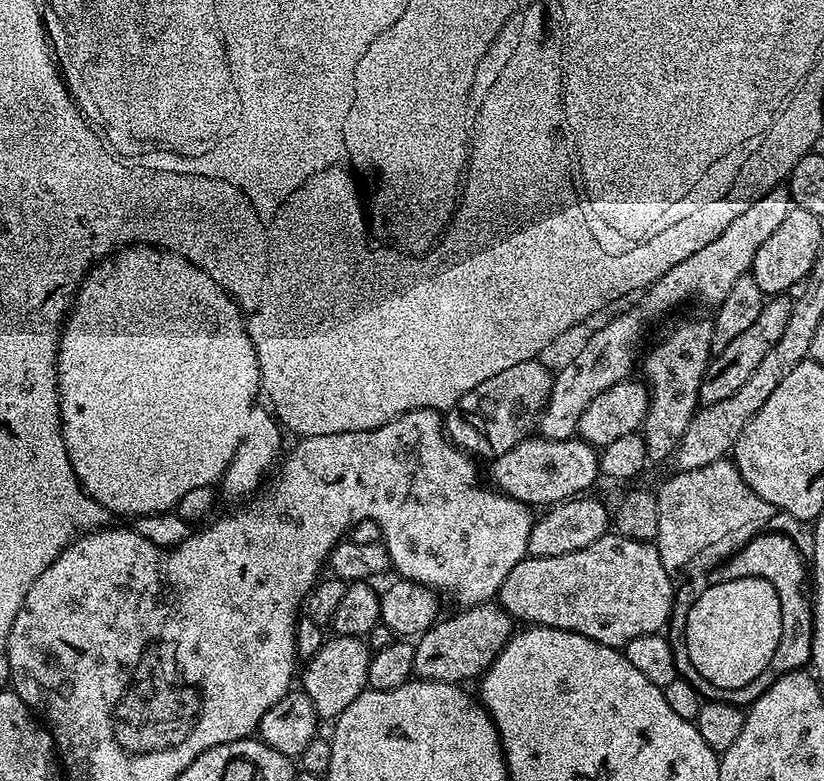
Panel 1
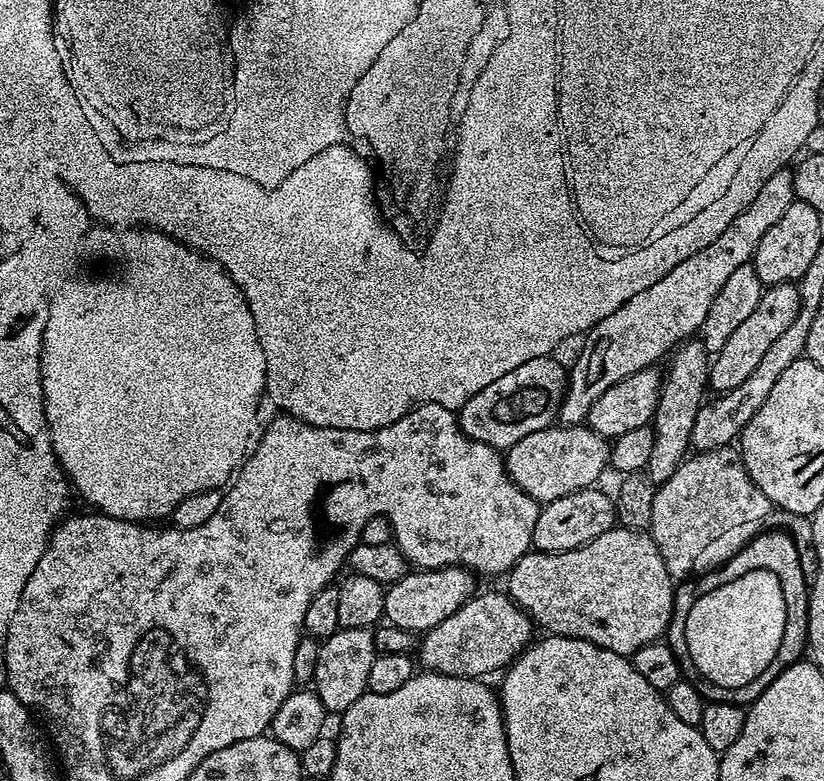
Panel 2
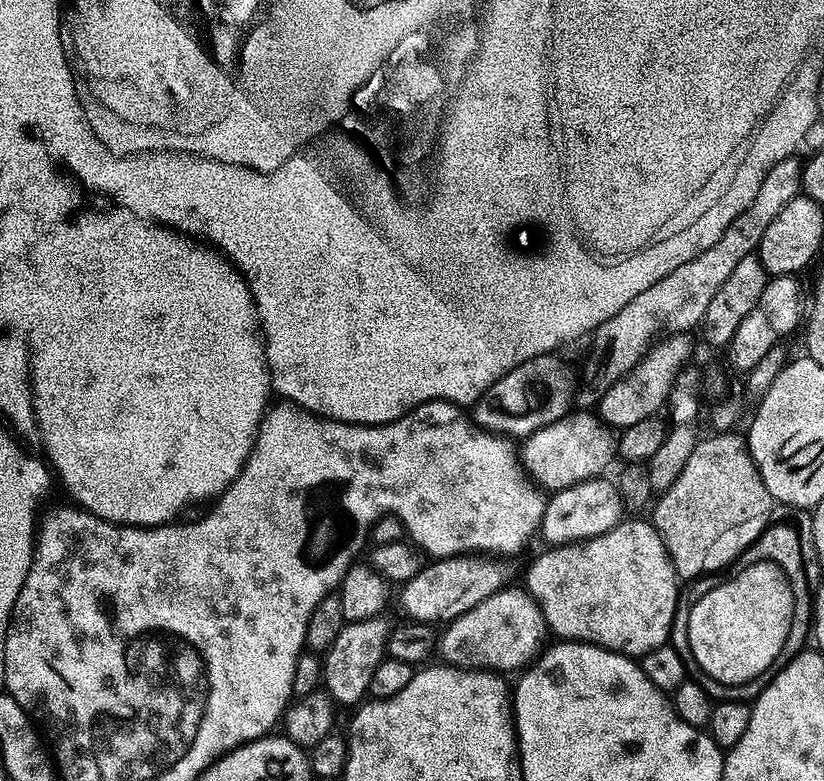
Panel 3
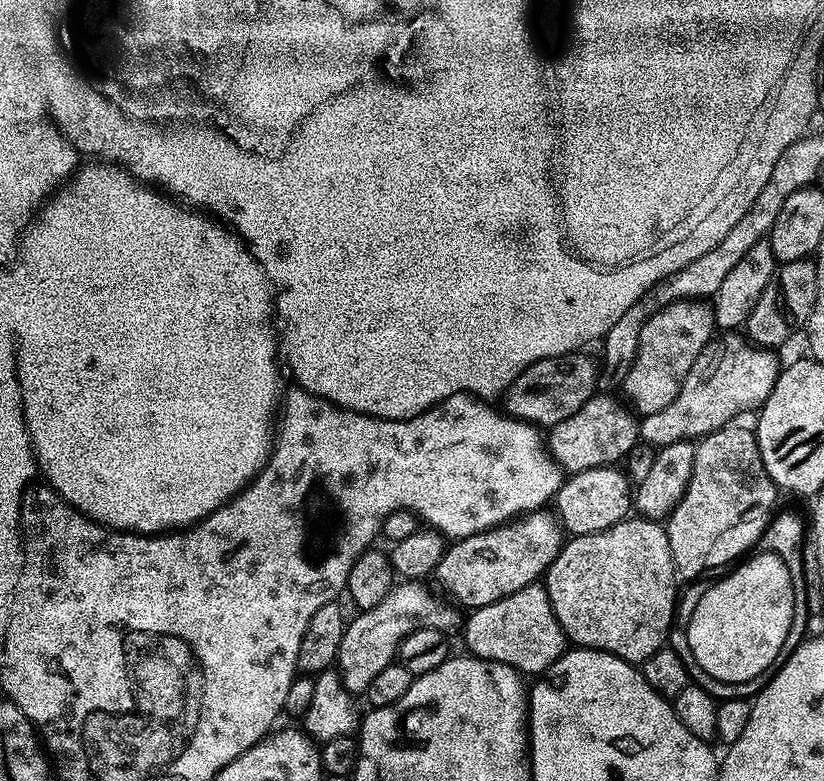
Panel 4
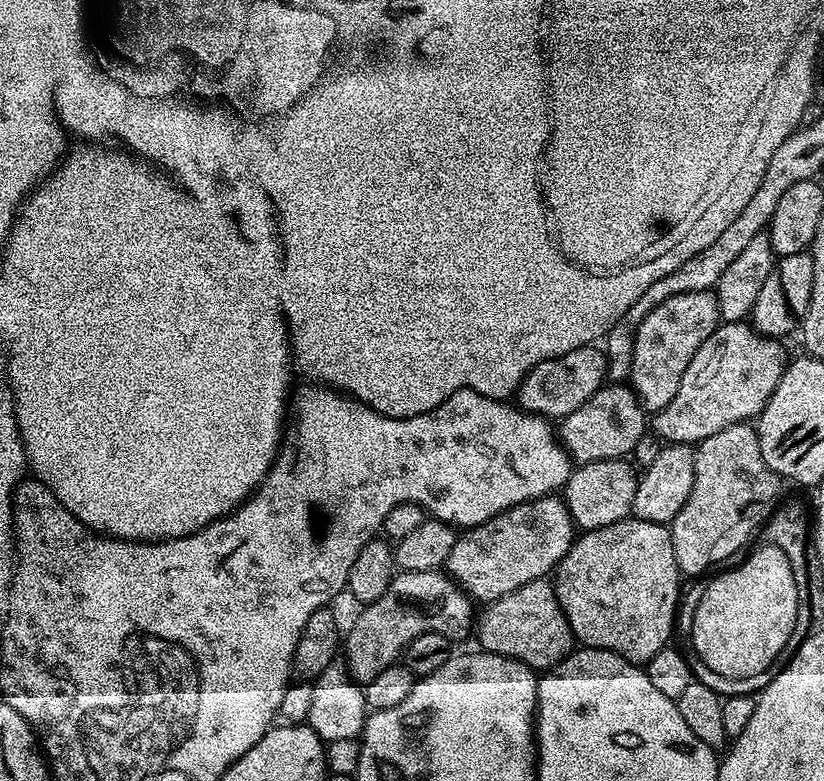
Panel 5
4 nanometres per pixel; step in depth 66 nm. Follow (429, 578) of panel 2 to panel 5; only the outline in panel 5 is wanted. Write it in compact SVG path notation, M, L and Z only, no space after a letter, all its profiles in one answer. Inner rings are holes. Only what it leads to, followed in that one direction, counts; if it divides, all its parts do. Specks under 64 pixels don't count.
M537 497L512 507L479 527L463 531L450 550L445 569L475 601L489 604L526 582L547 577L560 564L576 537L576 527L561 497Z

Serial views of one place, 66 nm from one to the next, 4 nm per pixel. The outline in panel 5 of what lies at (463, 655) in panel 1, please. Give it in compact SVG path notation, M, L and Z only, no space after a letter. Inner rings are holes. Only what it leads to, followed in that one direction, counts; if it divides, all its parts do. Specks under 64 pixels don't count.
M543 578L526 582L522 585L522 587L514 590L512 593L505 594L505 596L500 600L495 600L492 603L489 603L483 610L485 610L485 612L482 613L481 616L479 613L478 619L475 621L474 636L477 636L477 638L480 639L479 647L485 652L493 652L499 656L508 656L511 660L522 662L533 670L552 670L555 669L556 665L559 664L560 661L564 660L568 656L569 652L573 651L574 637L572 635L572 631L570 630L570 622L566 622L566 614L562 614L562 606L558 606L556 590L551 579Z

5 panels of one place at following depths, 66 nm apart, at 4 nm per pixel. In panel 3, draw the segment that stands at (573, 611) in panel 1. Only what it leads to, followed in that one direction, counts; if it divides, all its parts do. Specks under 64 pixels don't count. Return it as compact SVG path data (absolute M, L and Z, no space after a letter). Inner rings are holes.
M621 519L606 534L598 534L577 544L557 544L549 547L528 568L526 591L542 610L549 633L564 642L593 644L623 656L639 658L669 643L672 620L677 619L676 601L681 589L666 546L652 525L651 519Z

